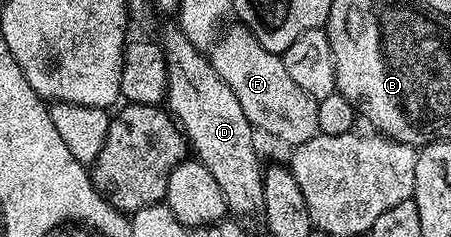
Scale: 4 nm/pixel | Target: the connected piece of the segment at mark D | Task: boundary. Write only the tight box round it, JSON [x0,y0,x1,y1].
[159,28,263,214]

